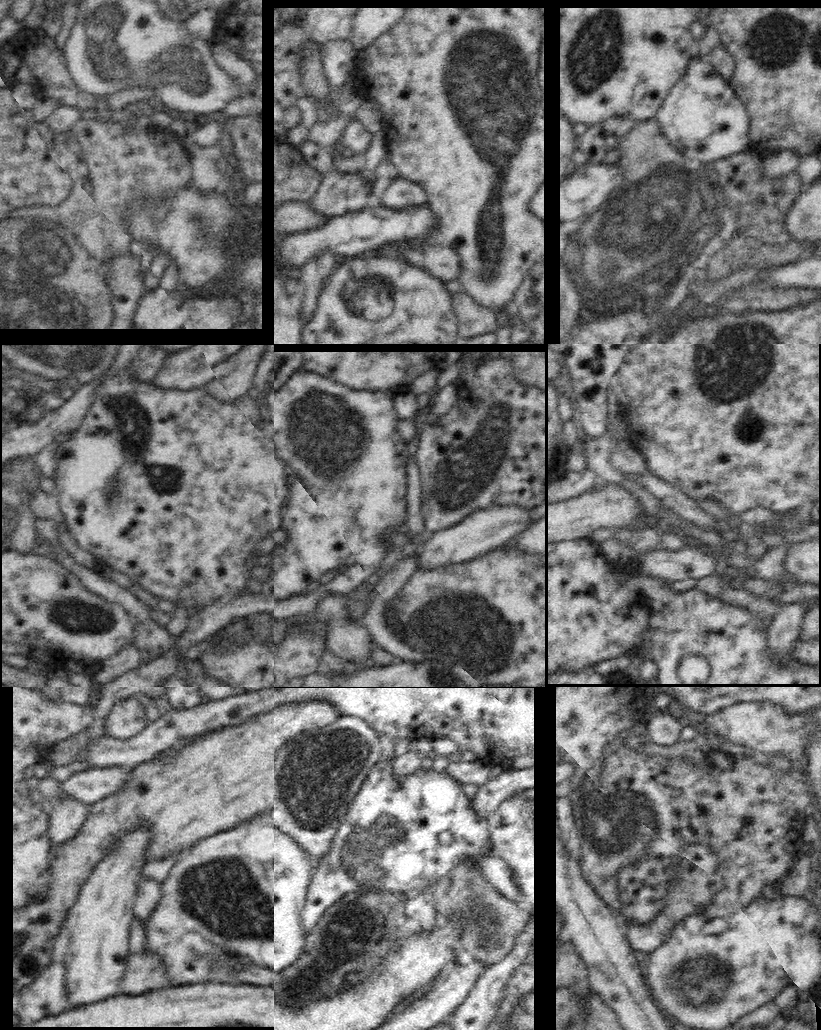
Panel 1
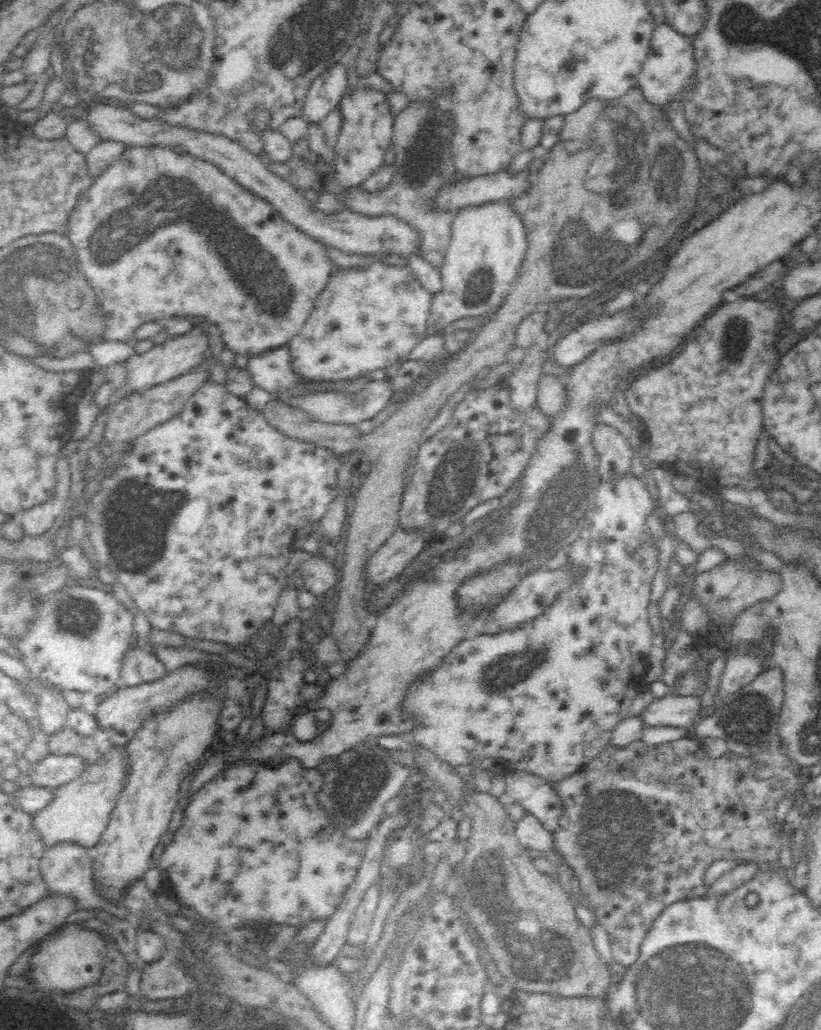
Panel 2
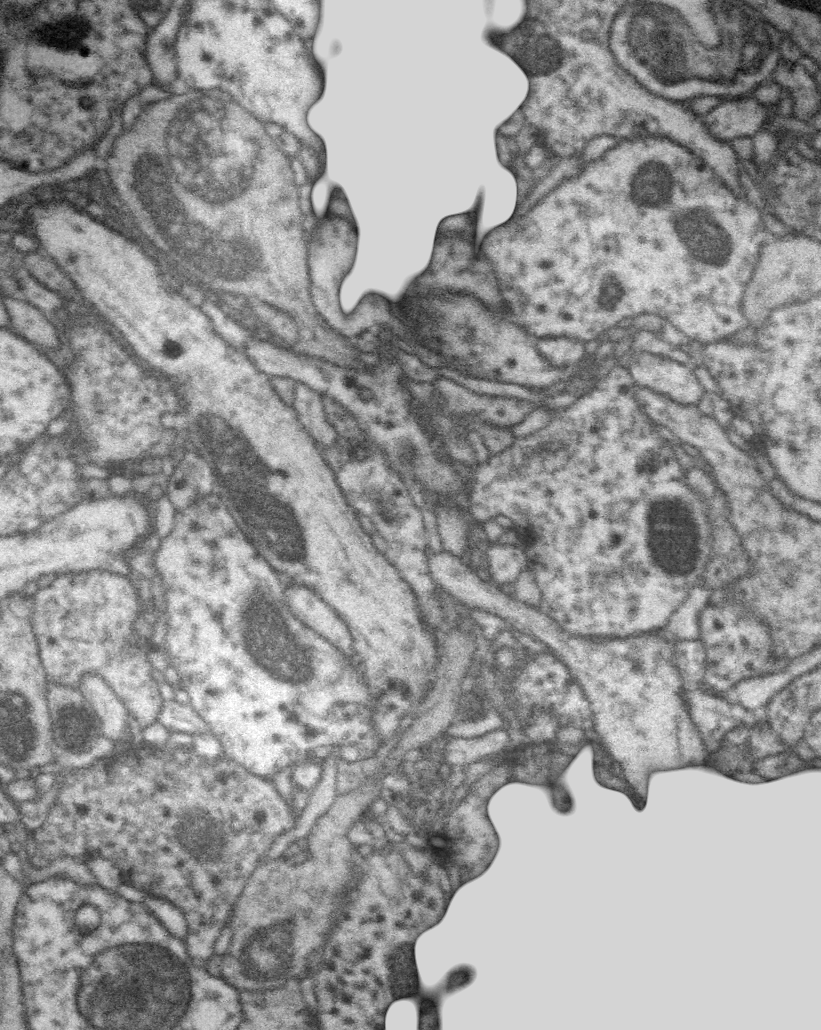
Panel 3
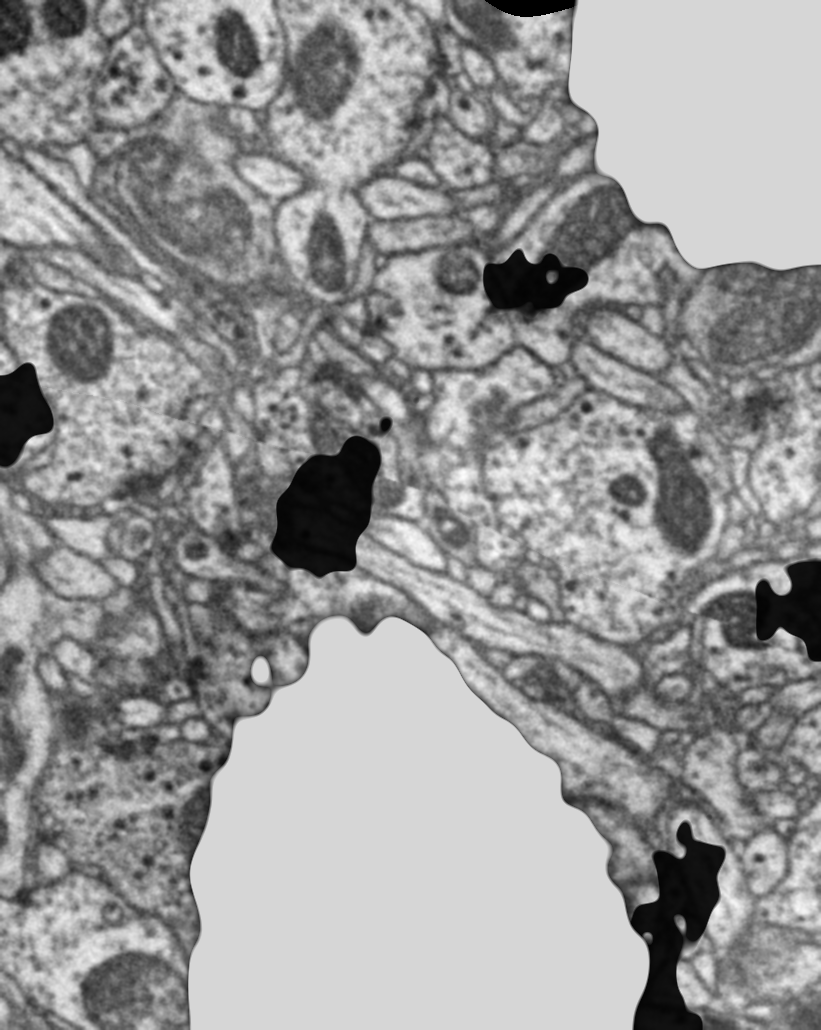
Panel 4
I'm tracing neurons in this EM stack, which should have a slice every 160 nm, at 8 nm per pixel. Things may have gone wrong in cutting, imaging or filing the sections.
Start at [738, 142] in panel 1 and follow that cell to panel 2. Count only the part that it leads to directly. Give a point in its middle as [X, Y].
[669, 74]

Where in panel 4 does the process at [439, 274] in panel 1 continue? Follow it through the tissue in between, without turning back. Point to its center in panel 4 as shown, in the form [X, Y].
[385, 237]

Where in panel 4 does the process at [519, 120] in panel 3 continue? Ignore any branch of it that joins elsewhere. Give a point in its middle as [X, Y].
[477, 63]

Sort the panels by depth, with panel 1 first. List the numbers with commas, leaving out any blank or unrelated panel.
1, 4, 2, 3

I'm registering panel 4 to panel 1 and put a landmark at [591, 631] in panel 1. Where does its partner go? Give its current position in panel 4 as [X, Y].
[248, 627]

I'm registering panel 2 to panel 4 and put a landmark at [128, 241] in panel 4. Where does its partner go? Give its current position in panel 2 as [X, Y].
[680, 245]

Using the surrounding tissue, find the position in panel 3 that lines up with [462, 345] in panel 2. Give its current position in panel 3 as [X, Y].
[358, 345]

